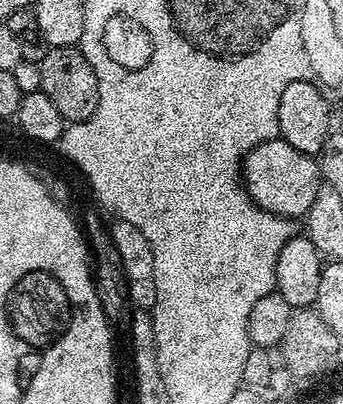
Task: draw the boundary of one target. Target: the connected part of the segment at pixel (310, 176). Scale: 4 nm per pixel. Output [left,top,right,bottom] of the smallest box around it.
[242,136,322,219]

